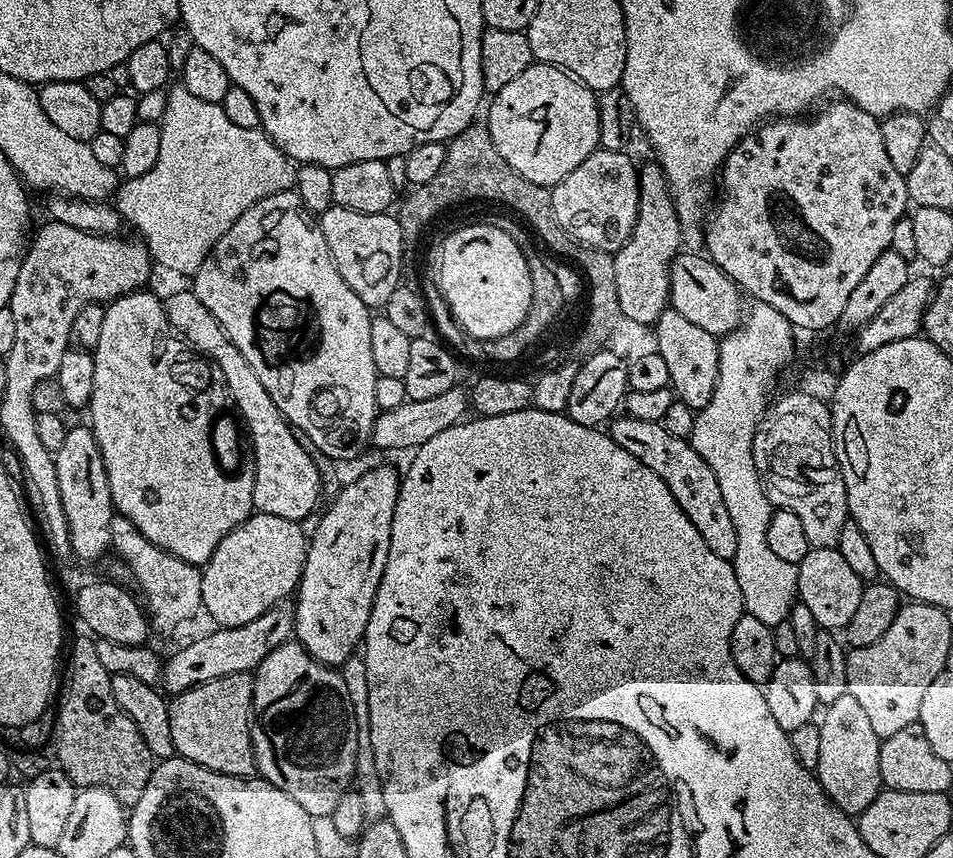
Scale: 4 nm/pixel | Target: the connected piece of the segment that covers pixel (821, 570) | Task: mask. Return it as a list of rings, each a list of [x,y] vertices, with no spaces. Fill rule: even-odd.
[[[809,547],[806,558],[798,565],[799,603],[810,609],[814,614],[814,622],[824,630],[843,630],[850,622],[858,601],[862,599],[866,584],[854,574],[854,570],[842,558],[837,548]]]

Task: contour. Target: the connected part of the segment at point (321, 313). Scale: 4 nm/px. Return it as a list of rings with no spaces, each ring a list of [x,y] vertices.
[[[295,190],[270,194],[245,210],[210,250],[190,288],[218,318],[242,358],[250,362],[280,413],[306,440],[308,435],[307,443],[317,453],[332,460],[352,460],[369,447],[378,411],[374,402],[376,367],[370,351],[373,313],[338,274],[319,223]]]

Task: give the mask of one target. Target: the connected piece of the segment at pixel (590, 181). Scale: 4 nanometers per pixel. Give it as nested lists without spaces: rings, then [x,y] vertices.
[[[597,147],[595,152],[582,162],[582,166],[574,166],[562,182],[552,185],[552,205],[554,206],[554,218],[562,226],[567,236],[583,244],[586,248],[602,250],[615,254],[620,247],[630,238],[634,230],[637,212],[639,210],[640,182],[638,179],[638,164],[628,157],[627,151],[615,152]]]

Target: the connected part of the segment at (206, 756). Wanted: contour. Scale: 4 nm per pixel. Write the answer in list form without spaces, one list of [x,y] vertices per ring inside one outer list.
[[[239,672],[179,693],[168,705],[175,755],[218,774],[251,777],[256,772],[250,719],[252,682],[249,673]]]

